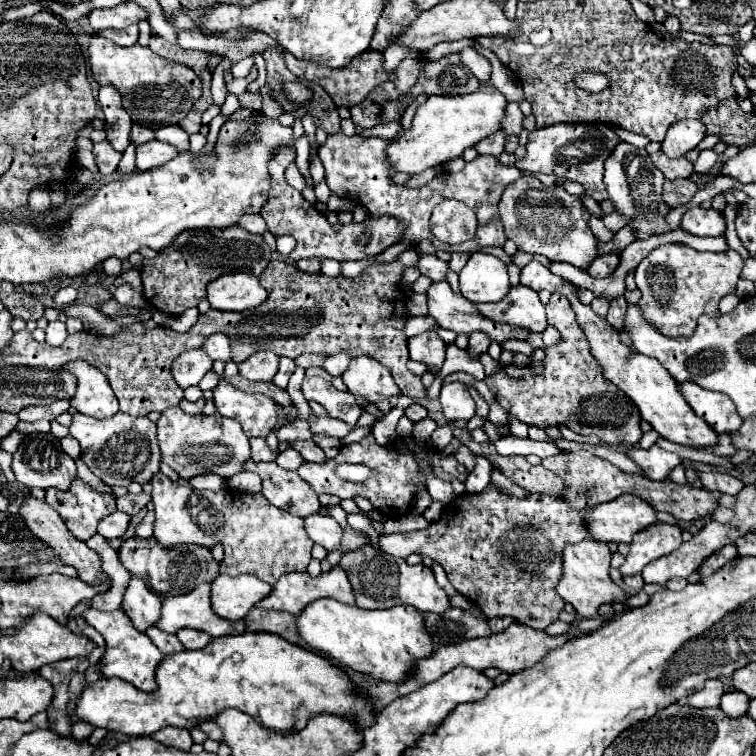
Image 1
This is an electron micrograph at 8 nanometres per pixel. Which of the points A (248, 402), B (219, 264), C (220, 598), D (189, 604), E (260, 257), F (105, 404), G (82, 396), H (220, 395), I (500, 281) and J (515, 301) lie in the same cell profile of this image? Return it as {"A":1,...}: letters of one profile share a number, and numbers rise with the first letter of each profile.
{"A":1,"B":2,"C":3,"D":4,"E":2,"F":5,"G":5,"H":1,"I":6,"J":7}

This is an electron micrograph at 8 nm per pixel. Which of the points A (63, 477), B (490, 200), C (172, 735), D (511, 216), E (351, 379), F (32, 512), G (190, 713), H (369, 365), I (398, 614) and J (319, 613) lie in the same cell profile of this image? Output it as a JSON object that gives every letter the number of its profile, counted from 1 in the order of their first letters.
{"A":1,"B":2,"C":3,"D":4,"E":5,"F":6,"G":7,"H":5,"I":8,"J":8}

